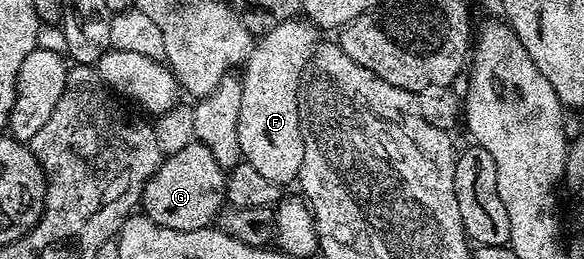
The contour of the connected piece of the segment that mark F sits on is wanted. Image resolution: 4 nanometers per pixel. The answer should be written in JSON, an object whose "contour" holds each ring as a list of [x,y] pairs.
{"contour":[[[304,17],[287,19],[276,27],[271,27],[255,40],[252,55],[242,68],[242,109],[238,113],[238,145],[243,162],[254,165],[266,181],[281,185],[295,180],[302,169],[304,142],[300,128],[298,101],[300,85],[308,70],[308,63],[318,46],[317,28]]]}

